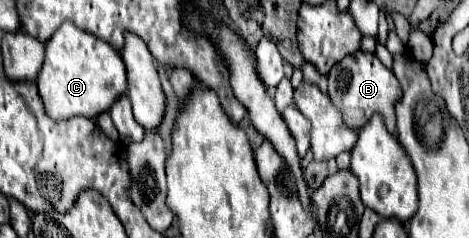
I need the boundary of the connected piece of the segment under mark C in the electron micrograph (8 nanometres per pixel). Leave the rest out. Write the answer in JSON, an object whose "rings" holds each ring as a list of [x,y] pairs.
{"rings":[[[63,23],[45,43],[45,63],[37,77],[37,87],[49,117],[67,119],[81,115],[95,119],[111,109],[117,97],[127,93],[125,65],[121,55],[109,43],[77,29],[73,23]]]}

